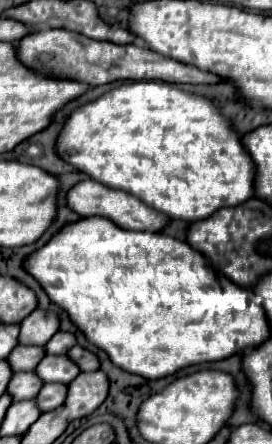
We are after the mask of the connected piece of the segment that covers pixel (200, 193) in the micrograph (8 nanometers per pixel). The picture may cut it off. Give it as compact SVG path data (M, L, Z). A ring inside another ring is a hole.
M131 81L71 111L57 137L57 155L77 171L111 189L127 191L151 209L171 219L205 219L221 207L235 207L253 195L255 165L243 149L231 123L219 115L209 99L185 93L169 83Z

